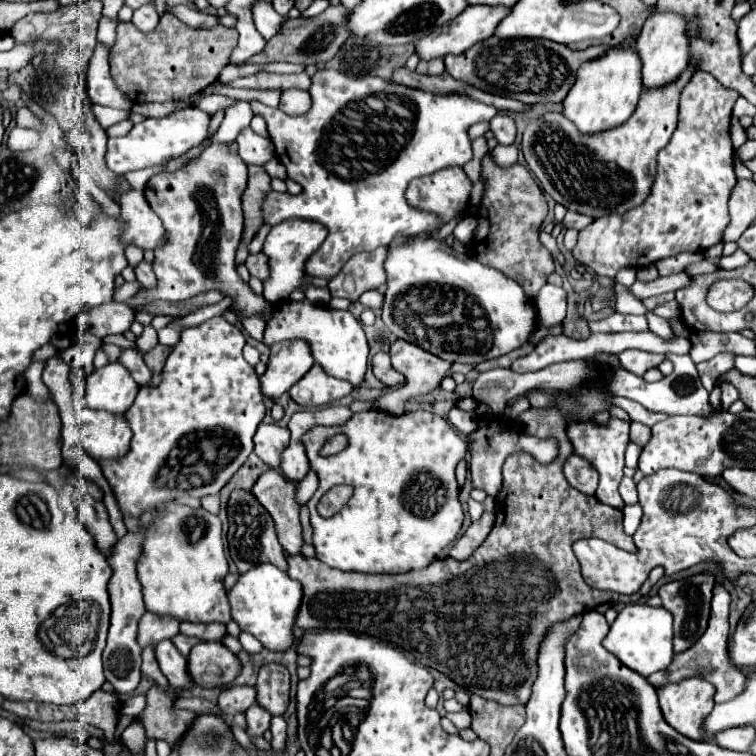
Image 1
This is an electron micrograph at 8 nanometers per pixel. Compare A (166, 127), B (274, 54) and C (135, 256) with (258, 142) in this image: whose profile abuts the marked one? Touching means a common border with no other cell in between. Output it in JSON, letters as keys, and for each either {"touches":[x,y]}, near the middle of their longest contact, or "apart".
{"A":"apart","B":"apart","C":"apart"}

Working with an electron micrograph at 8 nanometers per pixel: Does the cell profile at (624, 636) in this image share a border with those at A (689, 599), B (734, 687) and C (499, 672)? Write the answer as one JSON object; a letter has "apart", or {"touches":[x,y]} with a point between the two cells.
{"A":{"touches":[673,625]},"B":{"touches":[664,668]},"C":{"touches":[634,602]}}

